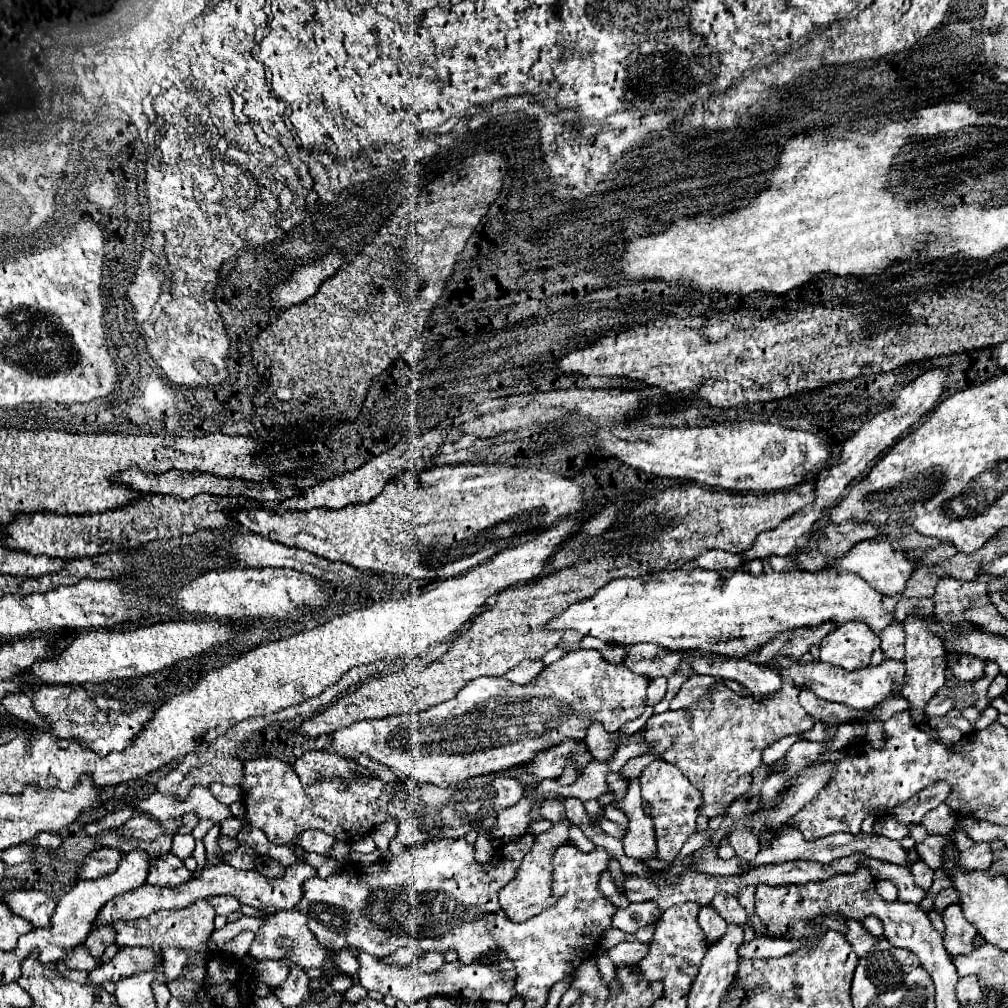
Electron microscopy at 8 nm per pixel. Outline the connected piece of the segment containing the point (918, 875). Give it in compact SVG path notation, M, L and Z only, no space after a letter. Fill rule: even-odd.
M914 863L912 867L910 867L910 871L912 871L912 875L914 875L914 883L918 885L918 887L922 887L924 891L932 885L932 875L934 875L934 871L926 865L926 863Z

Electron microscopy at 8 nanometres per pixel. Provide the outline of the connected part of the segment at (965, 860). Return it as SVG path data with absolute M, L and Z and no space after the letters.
M989 843L974 844L973 847L960 853L958 865L962 871L972 873L972 871L986 871L993 863L994 858Z

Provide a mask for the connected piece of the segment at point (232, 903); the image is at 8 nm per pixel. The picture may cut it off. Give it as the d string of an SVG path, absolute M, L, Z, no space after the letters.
M220 895L220 897L208 897L208 903L216 909L216 915L228 915L228 913L232 913L232 911L238 911L238 907L240 907L240 903L234 899L234 897L230 897L230 895Z

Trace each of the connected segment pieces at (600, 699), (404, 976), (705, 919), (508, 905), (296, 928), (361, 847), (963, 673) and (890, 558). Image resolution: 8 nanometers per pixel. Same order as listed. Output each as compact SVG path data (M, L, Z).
M574 649L548 665L530 685L516 685L506 677L480 677L468 683L452 701L444 701L428 711L392 715L384 719L362 719L342 727L330 735L332 743L326 747L326 751L350 759L354 759L358 753L364 753L378 759L380 763L386 763L392 771L404 773L416 781L452 787L468 781L474 775L500 773L534 759L536 739L542 739L546 747L560 745L570 737L580 739L588 719L600 721L610 733L620 729L626 721L632 721L644 713L646 687L648 677L632 673L626 665L612 665L594 649Z
M358 951L358 977L360 977L360 985L368 991L378 991L382 995L392 995L398 1001L404 1001L408 1005L412 1005L414 1001L422 999L422 997L430 997L430 995L444 995L450 999L472 999L472 1001L504 1001L508 1003L512 999L512 985L508 979L504 979L502 975L498 975L494 969L482 965L482 963L446 963L442 969L432 971L432 973L416 973L412 971L412 967L402 967L402 965L394 965L394 963L386 963L384 957L376 957L370 955L366 951Z
M706 905L700 909L700 915L698 915L698 921L700 921L700 927L704 929L706 933L706 939L708 943L716 943L716 939L720 939L720 935L724 935L724 919L714 911L712 905Z
M564 819L562 823L554 825L548 833L536 835L532 851L520 863L516 875L500 889L500 905L502 905L504 913L508 915L508 919L512 919L512 921L524 921L524 919L530 919L532 915L540 913L544 907L552 905L552 891L550 891L552 879L548 877L552 873L550 857L552 857L552 851L558 845L564 845L568 841L568 825L570 825L570 821Z
M292 909L292 911L276 911L274 915L270 915L266 919L266 923L262 923L262 929L256 933L256 939L252 941L248 953L252 957L256 957L258 961L288 957L288 959L296 961L298 965L310 969L310 967L322 967L328 951L324 947L320 947L320 943L316 943L316 937L308 927L308 919L304 911Z
M362 835L362 837L358 837L358 839L352 843L352 849L354 849L354 851L360 851L360 853L372 853L372 851L376 849L376 845L374 845L374 841L372 841L370 835Z
M948 655L948 669L958 681L976 681L984 677L986 659L974 655Z
M878 539L878 541L860 541L860 543L856 543L846 555L830 559L828 565L826 565L826 569L828 571L850 571L850 573L856 573L872 589L876 589L884 597L890 597L890 595L896 595L896 593L904 591L906 581L914 573L916 565L906 559L906 553L894 551L886 539Z

